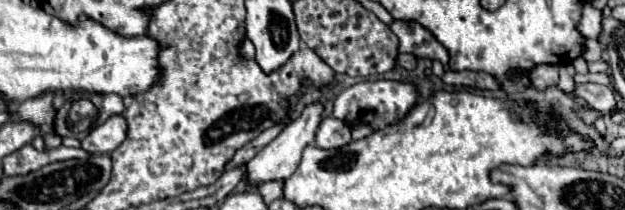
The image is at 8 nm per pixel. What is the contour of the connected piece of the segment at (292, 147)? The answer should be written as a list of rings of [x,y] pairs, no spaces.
[[[319,104],[307,106],[295,122],[285,126],[283,132],[271,144],[267,144],[253,160],[247,162],[247,168],[245,168],[247,184],[253,186],[253,188],[259,188],[265,182],[275,182],[275,180],[283,182],[283,180],[287,180],[295,172],[295,168],[299,166],[299,158],[301,158],[303,148],[315,140],[315,132],[317,132],[319,122],[321,122],[321,106]]]

